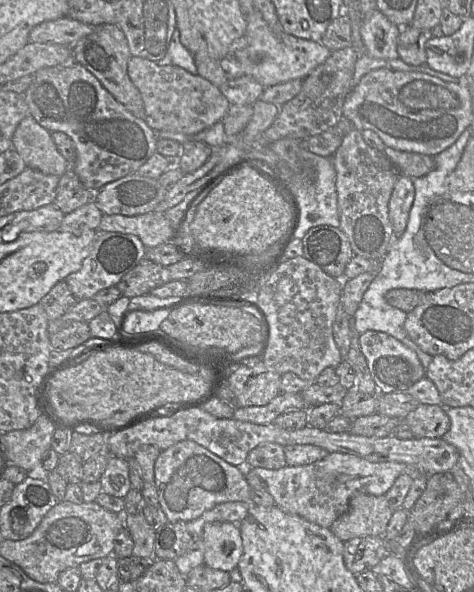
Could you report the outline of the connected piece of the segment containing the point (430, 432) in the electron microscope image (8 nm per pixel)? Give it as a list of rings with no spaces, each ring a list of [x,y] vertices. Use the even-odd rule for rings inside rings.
[[[420,404],[408,413],[404,422],[409,425],[415,438],[440,438],[451,426],[447,413],[436,404]]]

